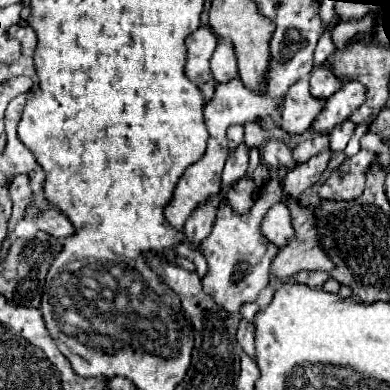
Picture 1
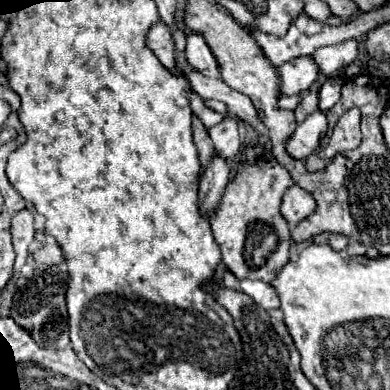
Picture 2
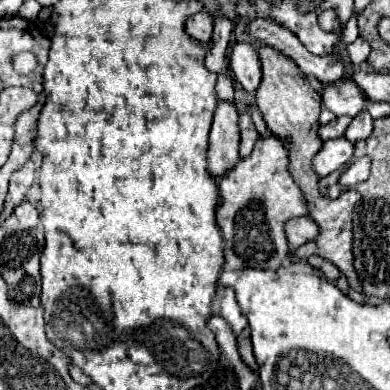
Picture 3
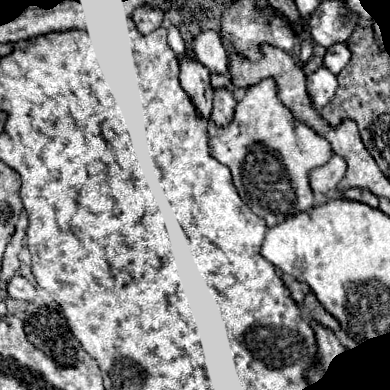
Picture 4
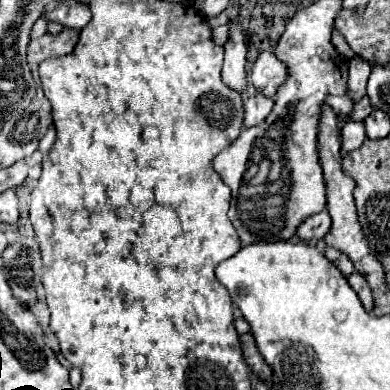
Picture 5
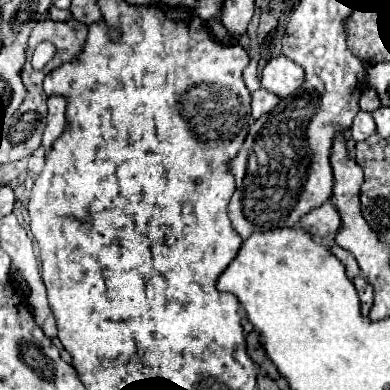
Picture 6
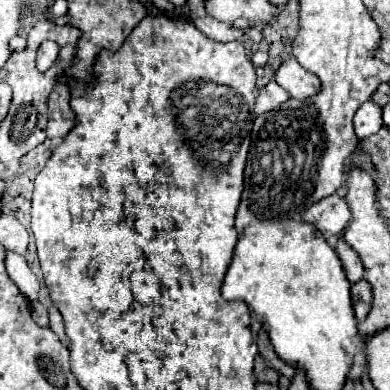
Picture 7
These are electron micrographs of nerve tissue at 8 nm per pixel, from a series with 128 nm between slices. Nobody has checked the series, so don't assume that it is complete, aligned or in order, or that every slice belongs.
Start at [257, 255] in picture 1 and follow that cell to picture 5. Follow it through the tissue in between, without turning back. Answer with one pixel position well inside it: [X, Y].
[316, 76]

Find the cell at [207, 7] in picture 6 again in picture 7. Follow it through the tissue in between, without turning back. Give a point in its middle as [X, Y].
[232, 1]

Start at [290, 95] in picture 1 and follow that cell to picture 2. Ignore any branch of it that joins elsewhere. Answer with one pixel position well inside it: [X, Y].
[297, 76]

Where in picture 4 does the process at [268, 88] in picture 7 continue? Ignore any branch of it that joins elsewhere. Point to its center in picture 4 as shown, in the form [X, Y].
[225, 102]

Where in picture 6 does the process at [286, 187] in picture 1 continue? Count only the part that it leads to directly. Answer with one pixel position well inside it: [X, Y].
[363, 127]

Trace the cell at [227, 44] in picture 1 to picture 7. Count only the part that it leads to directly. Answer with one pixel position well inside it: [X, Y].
[302, 84]

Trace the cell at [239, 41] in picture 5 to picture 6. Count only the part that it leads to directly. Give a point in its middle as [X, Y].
[238, 11]

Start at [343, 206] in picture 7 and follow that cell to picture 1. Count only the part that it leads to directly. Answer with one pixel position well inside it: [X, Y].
[277, 227]

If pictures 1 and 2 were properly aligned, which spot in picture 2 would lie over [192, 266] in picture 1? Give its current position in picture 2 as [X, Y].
[209, 265]

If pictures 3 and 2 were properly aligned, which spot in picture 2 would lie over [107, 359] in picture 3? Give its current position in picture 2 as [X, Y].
[150, 375]

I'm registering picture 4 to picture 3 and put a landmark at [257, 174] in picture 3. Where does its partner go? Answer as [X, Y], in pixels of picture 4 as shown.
[249, 148]

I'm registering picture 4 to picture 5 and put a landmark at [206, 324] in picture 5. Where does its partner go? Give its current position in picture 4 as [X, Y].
[270, 304]

